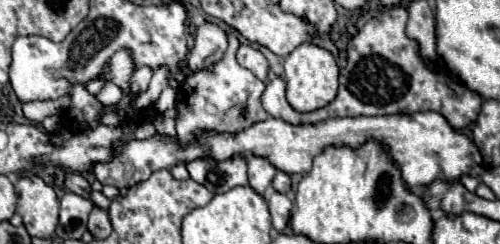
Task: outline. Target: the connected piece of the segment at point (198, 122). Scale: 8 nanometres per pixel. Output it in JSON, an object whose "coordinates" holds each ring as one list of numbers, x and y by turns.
{"coordinates":[[228,34,228,48,220,62,216,62,212,68,196,70,180,84,178,96,176,96,176,142,180,146,188,146,192,140,198,140,206,132,216,134,238,134,244,128,254,126,256,122,262,122,268,118,266,110,262,110,262,86,264,82,258,80,250,70,238,66,234,54,238,50,240,42,234,34]]}

